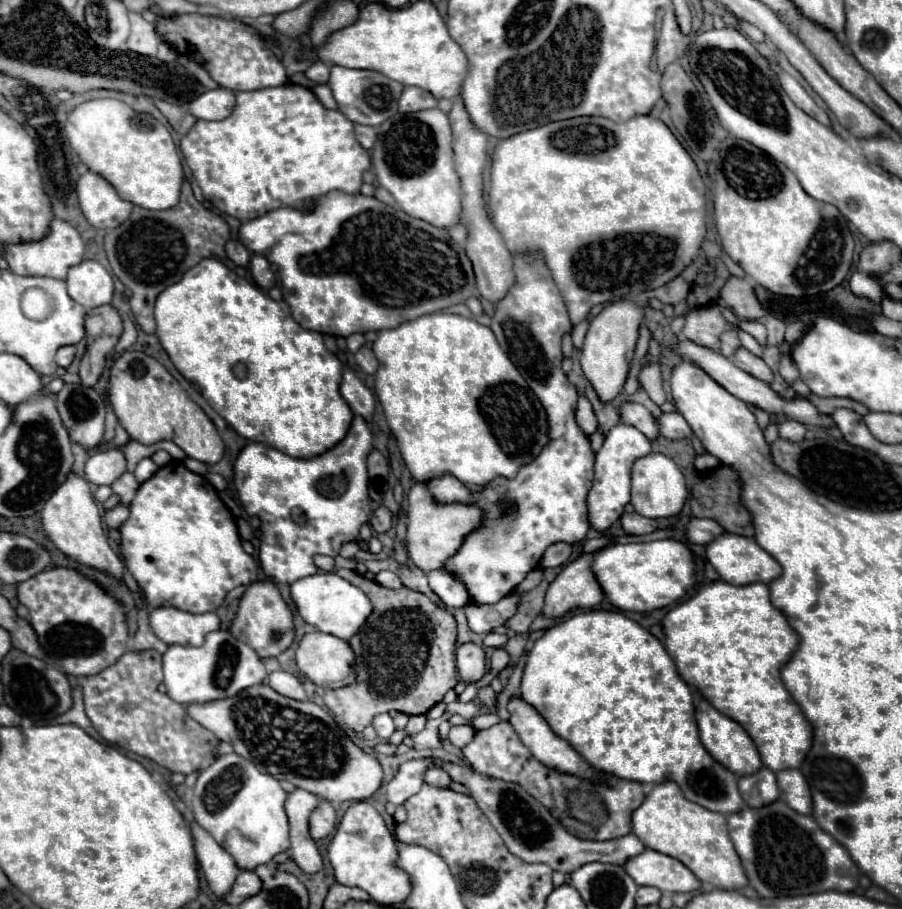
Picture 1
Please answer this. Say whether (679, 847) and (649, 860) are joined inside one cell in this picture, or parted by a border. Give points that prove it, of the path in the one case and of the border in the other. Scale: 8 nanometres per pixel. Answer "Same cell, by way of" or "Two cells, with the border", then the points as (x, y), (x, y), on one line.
Two cells, with the border (646, 848), (656, 850), (661, 852), (661, 854), (667, 854), (671, 858), (676, 858), (679, 862), (685, 864), (701, 880), (704, 886)

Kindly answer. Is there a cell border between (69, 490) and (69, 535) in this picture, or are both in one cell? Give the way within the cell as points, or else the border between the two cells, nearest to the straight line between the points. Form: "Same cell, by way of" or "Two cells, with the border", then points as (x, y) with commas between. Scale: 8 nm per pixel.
Same cell, by way of (75, 509), (67, 526)

